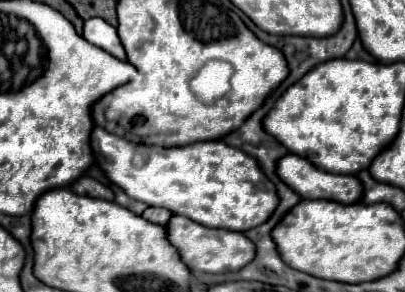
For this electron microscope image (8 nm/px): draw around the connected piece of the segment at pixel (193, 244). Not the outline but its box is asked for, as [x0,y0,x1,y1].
[167,215,255,275]

